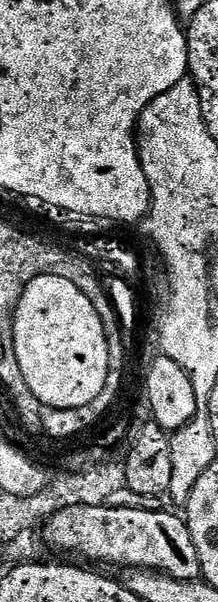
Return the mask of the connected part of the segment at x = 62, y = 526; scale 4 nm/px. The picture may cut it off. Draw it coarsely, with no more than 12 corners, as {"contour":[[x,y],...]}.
{"contour":[[74,505],[43,521],[49,549],[96,564],[201,575],[183,515]]}

